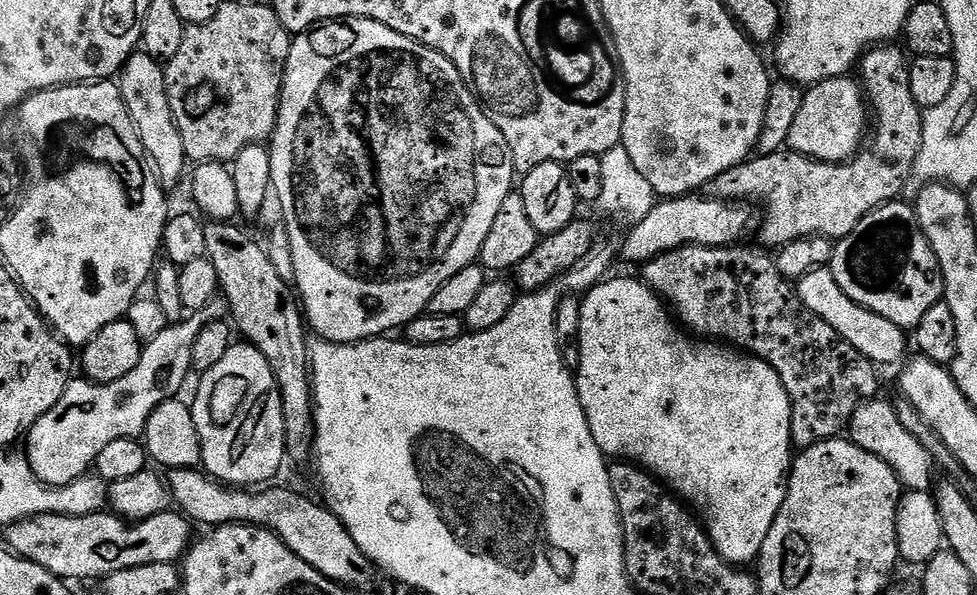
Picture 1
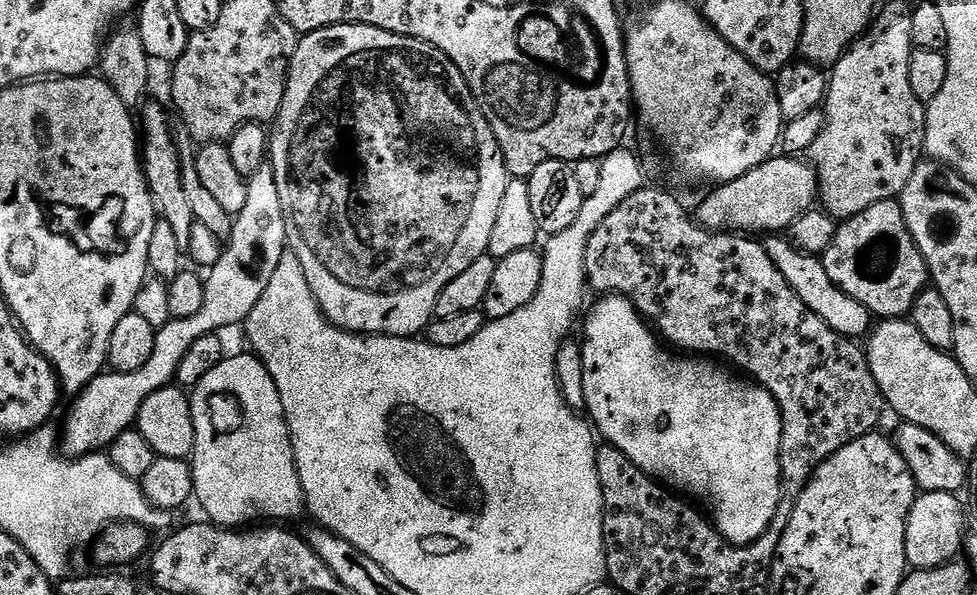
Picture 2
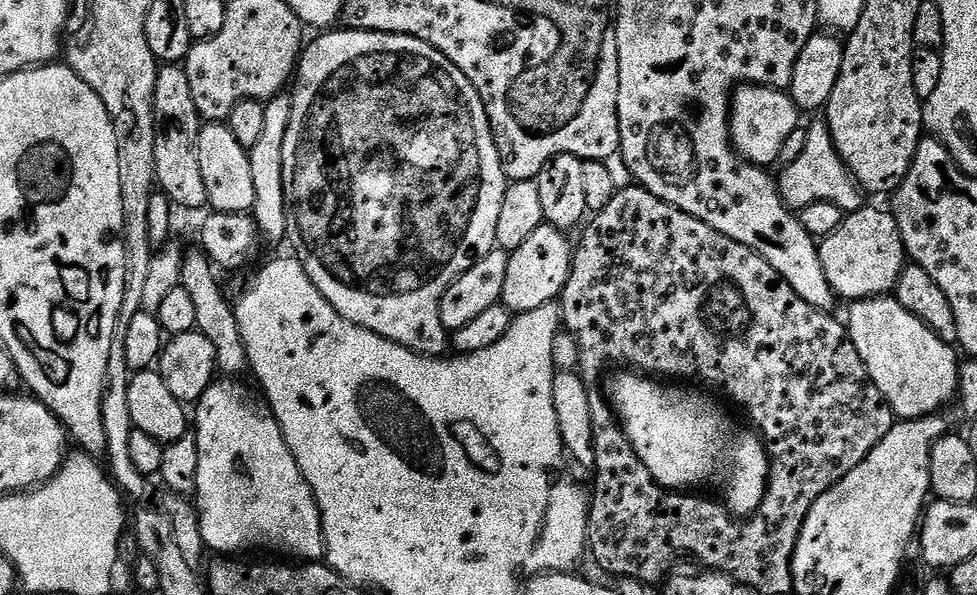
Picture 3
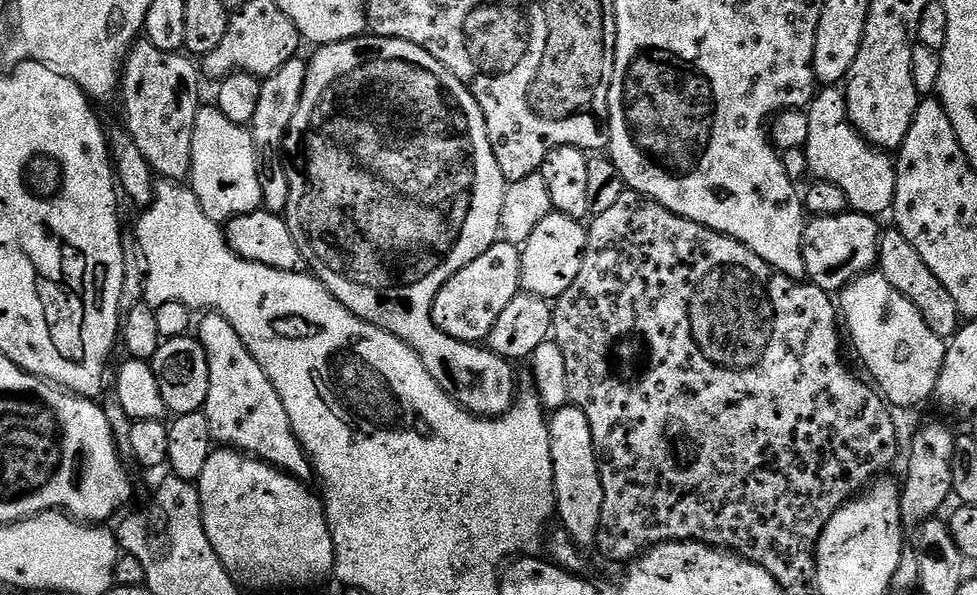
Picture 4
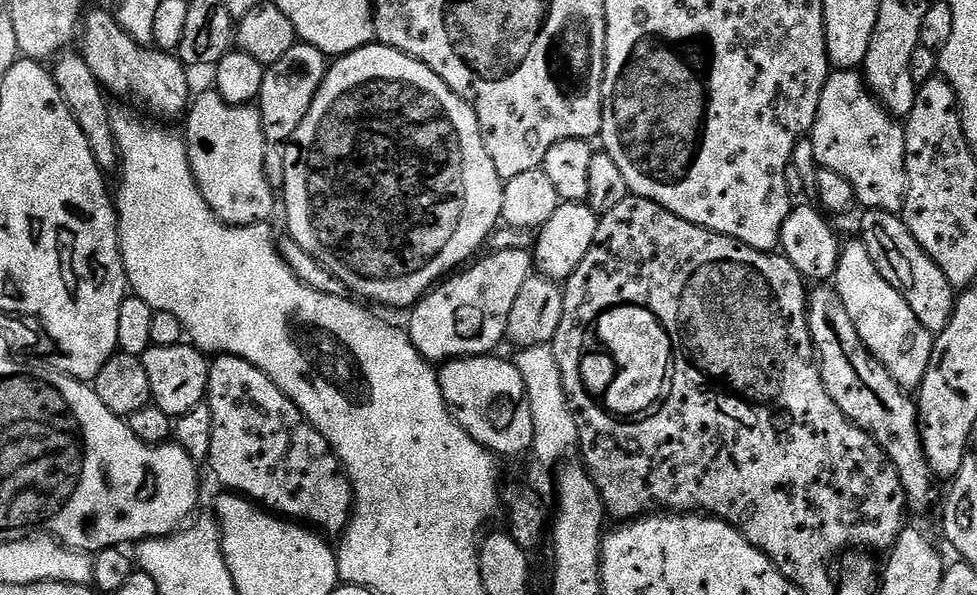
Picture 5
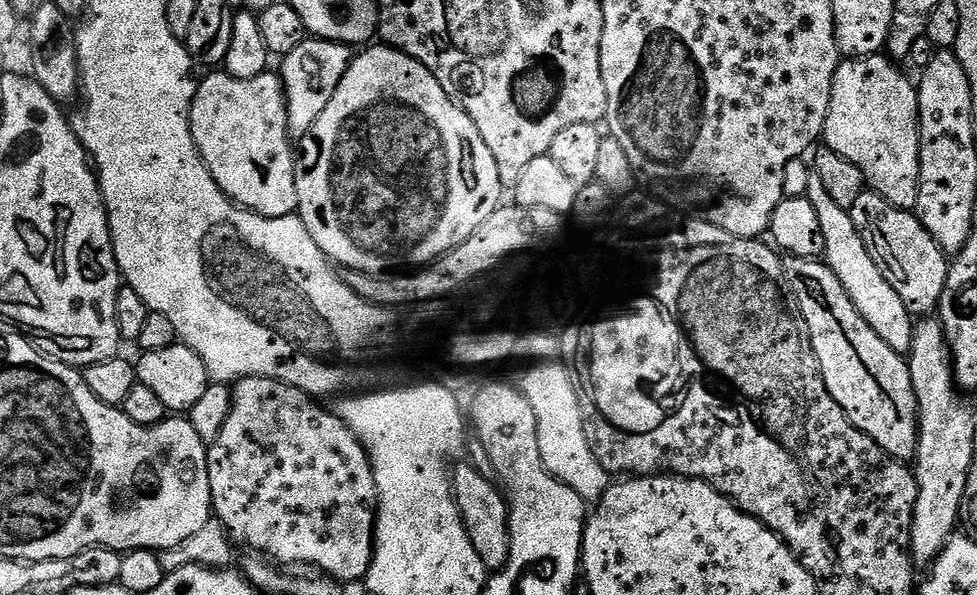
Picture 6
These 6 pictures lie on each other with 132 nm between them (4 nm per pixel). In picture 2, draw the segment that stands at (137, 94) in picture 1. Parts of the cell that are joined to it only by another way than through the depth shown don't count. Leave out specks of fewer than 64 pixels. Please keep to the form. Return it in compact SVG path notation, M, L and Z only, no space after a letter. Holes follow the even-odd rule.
M160 104L143 105L144 113L138 116L138 124L142 129L142 163L144 177L156 207L156 215L167 222L178 238L178 246L185 250L190 246L190 230L194 230L196 219L189 205L186 189L182 186L182 166L180 165L180 151L176 145L174 127L168 121L168 112Z

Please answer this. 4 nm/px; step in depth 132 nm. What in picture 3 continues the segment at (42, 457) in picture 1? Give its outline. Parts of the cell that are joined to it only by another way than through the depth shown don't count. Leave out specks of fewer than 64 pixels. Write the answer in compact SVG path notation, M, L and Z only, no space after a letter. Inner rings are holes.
M281 94L272 97L264 104L264 124L262 134L258 142L250 149L250 171L254 177L254 206L250 213L256 222L257 233L265 236L270 243L276 244L283 241L288 235L288 223L286 222L286 194L282 182L282 146L286 142L286 130L290 126L290 114L292 113L292 97Z

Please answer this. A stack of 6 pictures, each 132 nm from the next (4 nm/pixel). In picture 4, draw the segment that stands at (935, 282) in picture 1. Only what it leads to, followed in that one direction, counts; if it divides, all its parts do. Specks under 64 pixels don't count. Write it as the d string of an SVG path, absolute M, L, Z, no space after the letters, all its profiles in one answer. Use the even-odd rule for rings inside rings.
M851 210L840 216L818 216L804 225L802 258L807 279L823 292L839 293L852 280L877 267L880 255L880 237L877 217Z

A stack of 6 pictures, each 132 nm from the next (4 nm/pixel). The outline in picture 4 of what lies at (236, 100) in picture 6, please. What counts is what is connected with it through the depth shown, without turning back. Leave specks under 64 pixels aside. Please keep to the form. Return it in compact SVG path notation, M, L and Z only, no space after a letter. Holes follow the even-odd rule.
M215 106L201 107L198 118L194 118L190 187L202 210L206 210L206 218L217 222L259 212L264 203L251 131L243 124L230 122Z

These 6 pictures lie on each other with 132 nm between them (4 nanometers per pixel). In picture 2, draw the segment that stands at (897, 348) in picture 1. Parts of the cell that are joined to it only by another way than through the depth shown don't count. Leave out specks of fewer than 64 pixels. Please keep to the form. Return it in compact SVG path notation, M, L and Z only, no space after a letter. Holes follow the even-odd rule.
M768 238L763 241L763 246L770 254L774 266L778 266L782 278L790 282L794 294L798 294L798 298L802 298L804 305L814 310L814 314L818 314L818 318L822 318L822 322L826 322L830 330L849 338L864 338L869 335L874 324L872 313L866 306L862 306L862 302L850 298L850 294L843 292L833 282L830 274L826 274L824 262L820 256L810 256L807 252L798 251L787 238Z

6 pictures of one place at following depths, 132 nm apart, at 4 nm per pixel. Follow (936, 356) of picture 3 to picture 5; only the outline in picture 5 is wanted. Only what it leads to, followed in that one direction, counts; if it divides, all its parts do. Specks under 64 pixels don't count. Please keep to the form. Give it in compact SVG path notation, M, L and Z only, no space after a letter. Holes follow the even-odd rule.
M855 239L849 244L847 241L840 249L840 261L834 277L836 293L842 298L842 306L846 306L846 314L850 314L850 322L854 322L854 330L858 330L870 354L875 360L882 362L882 366L891 374L894 382L898 382L905 390L919 389L924 381L926 366L930 366L933 333L928 332L926 326L918 322L918 318L914 318L914 310L906 306L906 298L902 298L902 294L898 294L898 290L894 290L894 286L890 286L890 282L886 282L882 274L878 274L878 266L874 266L874 258L870 258L870 250L866 250L863 239Z

